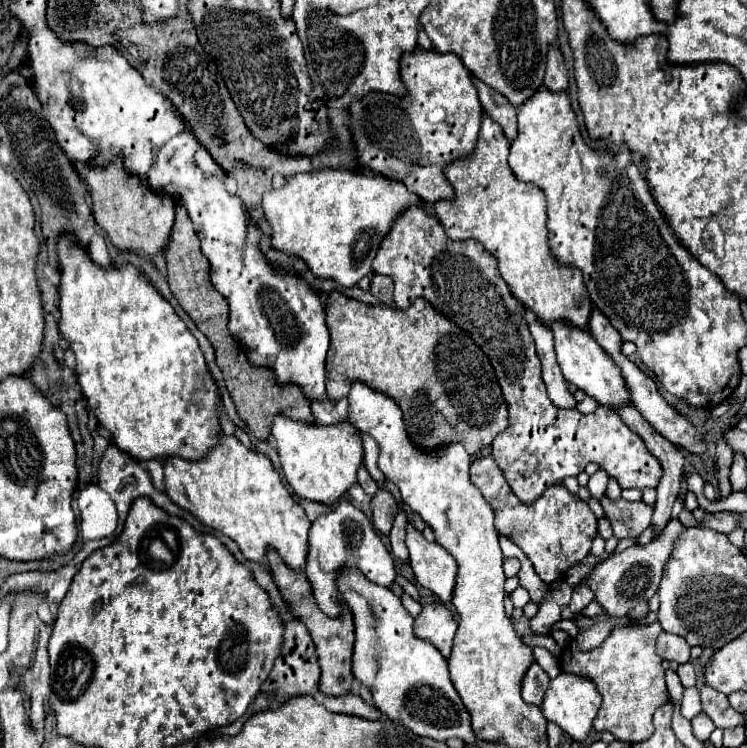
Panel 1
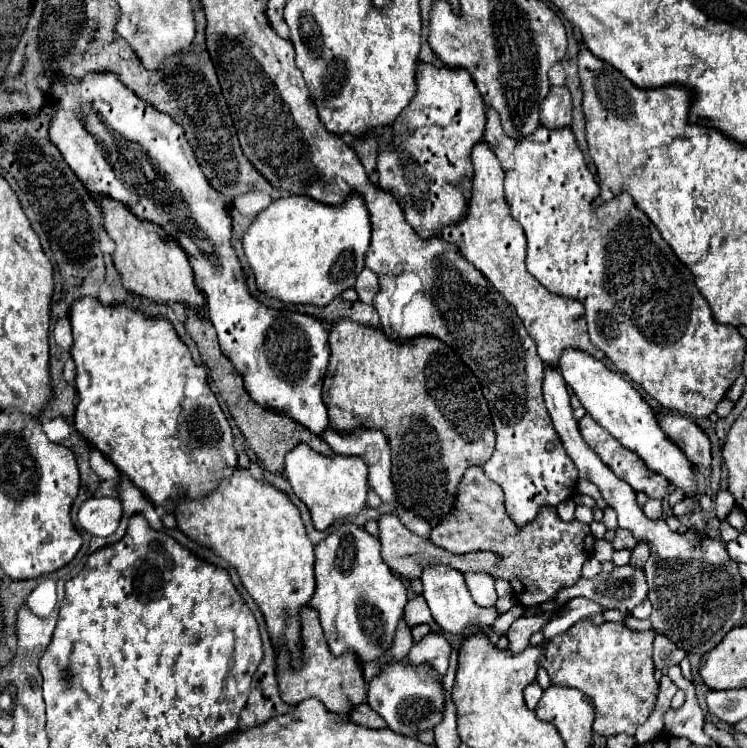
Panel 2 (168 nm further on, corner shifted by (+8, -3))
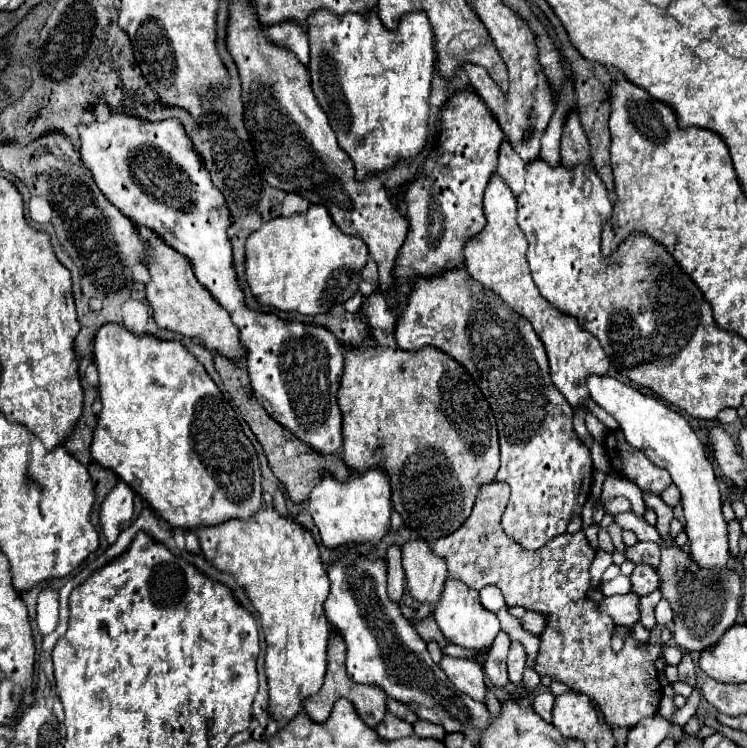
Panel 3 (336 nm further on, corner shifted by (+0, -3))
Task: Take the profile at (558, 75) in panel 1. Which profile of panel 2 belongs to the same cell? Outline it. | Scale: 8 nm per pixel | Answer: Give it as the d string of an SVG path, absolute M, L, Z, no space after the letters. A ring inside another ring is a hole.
M551 86L541 104L541 126L551 130L571 126L571 94L565 86Z

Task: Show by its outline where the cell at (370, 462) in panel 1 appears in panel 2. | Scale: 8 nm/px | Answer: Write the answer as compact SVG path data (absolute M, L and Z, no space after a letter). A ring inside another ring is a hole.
M327 428L323 432L325 442L335 454L359 456L369 466L369 484L381 496L383 502L395 500L395 490L391 482L391 450L387 436L379 430L353 430L349 434L335 432Z

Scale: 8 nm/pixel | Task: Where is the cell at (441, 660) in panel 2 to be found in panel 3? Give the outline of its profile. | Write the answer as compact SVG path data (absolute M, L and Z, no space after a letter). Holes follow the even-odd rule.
M443 654L439 668L447 674L447 678L455 684L457 690L471 696L473 700L479 700L479 702L485 700L485 690L487 690L485 676L477 662L465 660L465 658L451 658Z

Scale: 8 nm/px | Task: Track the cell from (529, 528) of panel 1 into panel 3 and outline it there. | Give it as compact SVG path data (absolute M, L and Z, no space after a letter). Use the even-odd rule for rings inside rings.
M489 482L479 488L475 506L471 516L465 520L461 528L457 528L453 534L447 534L439 538L433 544L433 552L437 556L443 556L447 560L449 576L469 584L469 588L481 590L485 584L495 584L501 588L507 604L519 604L527 610L537 610L547 616L549 624L545 626L545 632L541 632L541 648L535 662L535 670L539 676L551 676L553 680L559 680L567 684L573 692L587 694L603 712L605 722L615 726L633 728L639 724L641 718L653 716L657 712L657 700L661 700L661 686L657 682L657 668L655 662L661 658L661 646L651 642L638 642L634 639L631 629L627 632L624 646L619 652L613 652L611 648L611 618L597 612L597 604L587 600L589 590L589 566L595 558L595 548L585 538L585 532L579 530L575 534L561 534L549 540L545 548L539 550L525 550L521 544L511 540L501 528L501 516L509 500L509 486L505 482Z

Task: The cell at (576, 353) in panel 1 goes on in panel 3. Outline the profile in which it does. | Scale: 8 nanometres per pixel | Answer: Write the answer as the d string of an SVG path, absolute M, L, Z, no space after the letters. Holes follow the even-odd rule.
M609 374L587 376L589 396L609 412L633 448L641 450L655 466L669 472L673 484L681 490L681 506L685 514L685 532L689 536L689 552L703 568L723 568L729 558L727 522L721 514L721 492L715 480L713 466L705 454L705 446L689 422L661 400L641 394L631 384L625 384Z

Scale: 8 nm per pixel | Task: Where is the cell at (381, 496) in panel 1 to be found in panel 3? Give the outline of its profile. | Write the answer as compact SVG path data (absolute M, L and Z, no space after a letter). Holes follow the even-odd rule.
M413 538L401 546L401 564L405 570L409 592L419 602L437 604L441 584L447 576L447 562L433 554L427 540Z

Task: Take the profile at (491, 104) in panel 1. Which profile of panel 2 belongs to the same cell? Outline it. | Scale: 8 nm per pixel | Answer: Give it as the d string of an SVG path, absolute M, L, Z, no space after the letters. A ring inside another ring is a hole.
M487 108L485 142L491 146L491 150L493 150L495 156L499 158L503 170L513 168L513 164L515 164L515 160L513 160L513 148L515 148L515 142L503 132L501 120L499 120L497 112L493 112L493 108Z

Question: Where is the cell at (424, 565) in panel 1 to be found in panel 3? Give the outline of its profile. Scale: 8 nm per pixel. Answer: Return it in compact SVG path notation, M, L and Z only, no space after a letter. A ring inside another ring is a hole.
M449 578L445 580L445 586L443 586L443 592L441 592L441 598L433 610L433 618L435 622L439 624L441 632L453 642L453 644L459 644L463 648L469 648L469 650L479 650L479 648L487 648L493 644L497 632L501 630L499 628L499 620L493 612L485 610L483 604L479 602L479 592L469 588L467 584L463 584L461 580L457 578Z

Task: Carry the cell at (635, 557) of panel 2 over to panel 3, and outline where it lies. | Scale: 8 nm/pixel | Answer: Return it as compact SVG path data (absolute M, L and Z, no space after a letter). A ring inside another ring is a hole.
M637 564L633 574L631 574L631 584L633 584L633 592L639 596L651 594L653 590L657 590L659 586L659 576L655 572L655 568L651 568L649 564Z

